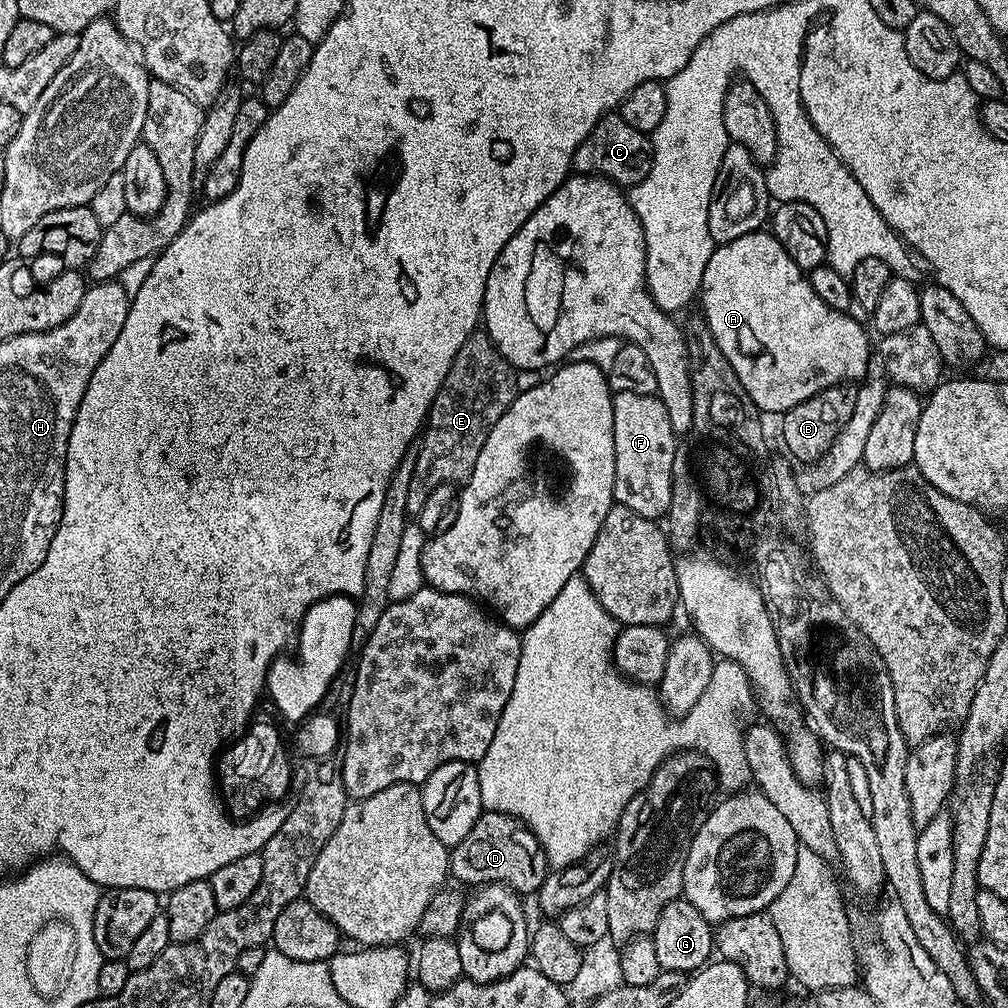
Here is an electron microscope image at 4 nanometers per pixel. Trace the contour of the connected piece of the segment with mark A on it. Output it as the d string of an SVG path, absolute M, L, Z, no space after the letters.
M771 231L742 234L736 242L715 245L702 274L700 292L702 300L704 296L702 315L718 350L726 354L726 362L734 366L738 382L742 382L761 413L783 414L830 386L860 382L869 375L868 363L874 360L873 345L872 348L868 345L869 329L856 320L848 324L849 313L826 306L814 294L805 269L799 268L794 258L786 254L782 242Z

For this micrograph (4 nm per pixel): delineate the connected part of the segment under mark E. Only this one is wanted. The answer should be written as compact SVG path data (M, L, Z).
M477 330L466 338L466 342L462 342L462 350L458 350L450 366L450 374L446 374L434 398L432 409L428 411L426 427L419 441L420 448L418 444L415 449L414 478L410 478L410 494L406 501L406 510L410 514L419 514L422 506L426 506L426 498L430 498L430 494L434 494L438 486L443 484L456 486L467 481L469 474L474 470L474 462L478 462L478 456L482 454L482 446L486 446L490 430L494 430L498 418L502 418L502 414L506 414L508 407L516 400L518 387L516 388L515 375L517 376L517 373L512 365L494 346L487 331Z

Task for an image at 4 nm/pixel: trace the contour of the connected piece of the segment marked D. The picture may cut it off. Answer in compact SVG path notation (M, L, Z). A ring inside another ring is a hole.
M481 811L478 822L474 822L474 830L470 830L470 834L466 834L466 838L462 838L462 842L451 845L448 866L453 881L461 880L464 884L472 884L471 886L504 884L517 894L539 892L542 882L550 871L548 859L538 838L521 820L515 820L510 814L486 811Z

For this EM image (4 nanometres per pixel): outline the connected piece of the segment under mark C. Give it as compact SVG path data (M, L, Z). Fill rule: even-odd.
M618 114L601 116L600 121L590 130L588 137L578 146L572 159L573 169L577 173L590 176L604 176L613 184L631 186L640 184L650 174L652 165L652 142L645 133L634 130Z

